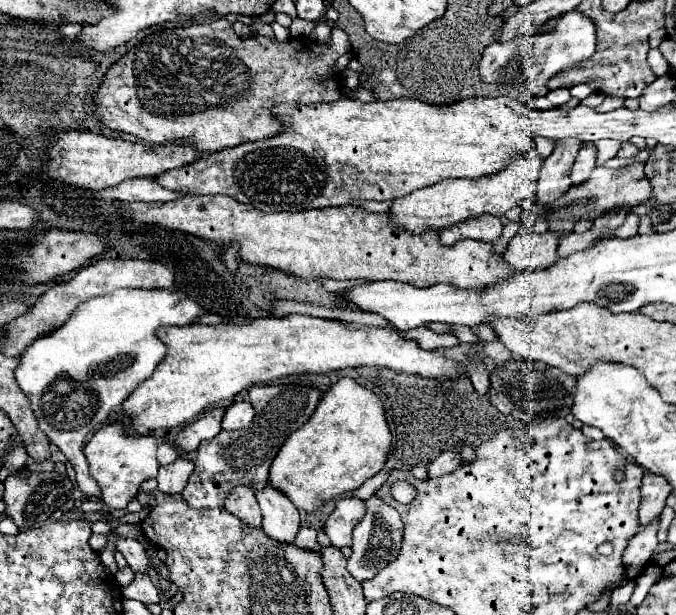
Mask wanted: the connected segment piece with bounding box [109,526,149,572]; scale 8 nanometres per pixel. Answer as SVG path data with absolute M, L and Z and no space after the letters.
M111 526L111 530L109 530L109 536L115 538L115 550L125 556L125 560L127 560L127 564L133 568L133 572L147 572L149 560L147 560L145 548L141 546L139 540L129 540L129 538L117 536L113 526Z

